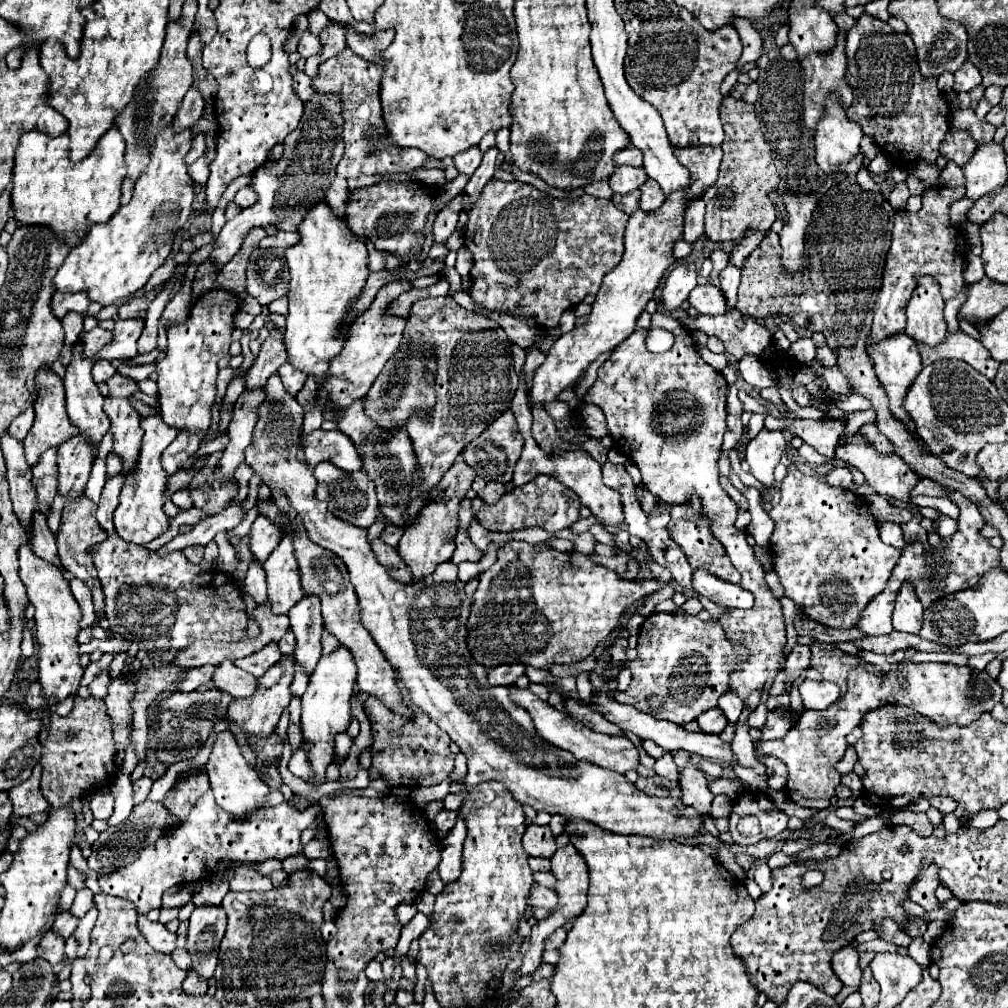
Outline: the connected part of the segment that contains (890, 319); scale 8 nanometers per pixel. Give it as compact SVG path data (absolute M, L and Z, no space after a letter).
M938 185L922 195L922 209L918 213L898 211L892 229L892 247L886 257L884 283L874 307L872 341L884 341L892 335L904 333L906 327L906 303L916 289L916 279L920 275L932 275L942 287L942 297L950 299L964 287L964 255L966 245L960 229L950 223L950 205L966 195L964 187L944 187Z

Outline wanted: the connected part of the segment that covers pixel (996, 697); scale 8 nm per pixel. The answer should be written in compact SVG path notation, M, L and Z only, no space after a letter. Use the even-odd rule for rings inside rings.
M908 663L898 667L902 671L888 673L884 677L868 673L862 665L854 667L848 675L848 693L842 701L832 703L822 713L804 711L782 739L756 743L756 749L762 757L778 757L788 767L788 797L794 803L812 809L830 807L834 789L840 783L840 773L834 769L834 765L840 761L840 755L824 757L824 751L846 751L846 735L860 723L864 713L882 707L884 703L896 703L928 717L938 727L966 727L972 721L976 721L982 713L992 711L992 707L1002 699L1002 689L994 679L990 679L986 673L978 673L968 667L950 663Z

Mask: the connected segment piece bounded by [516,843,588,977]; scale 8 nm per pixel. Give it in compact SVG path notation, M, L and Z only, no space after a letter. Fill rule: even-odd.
M568 843L568 845L560 847L560 849L554 853L554 857L552 857L550 861L552 861L550 873L556 877L556 889L554 889L554 891L558 893L558 905L550 911L550 915L548 915L546 919L534 923L532 933L530 933L530 937L528 937L528 939L530 939L530 949L528 949L526 955L524 955L520 969L516 971L520 977L522 977L522 975L530 975L530 973L534 973L536 967L540 965L540 961L542 961L540 957L542 957L542 951L544 951L544 939L548 939L548 935L550 935L552 931L556 931L558 927L562 927L562 925L566 925L568 921L576 919L576 917L584 911L584 907L586 907L588 869L586 869L586 863L584 863L582 855L580 855L580 853Z

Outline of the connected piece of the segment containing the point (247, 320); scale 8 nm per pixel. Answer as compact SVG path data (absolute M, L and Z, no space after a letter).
M238 310L234 315L234 327L236 329L247 330L251 323L253 322L254 317L243 310Z

